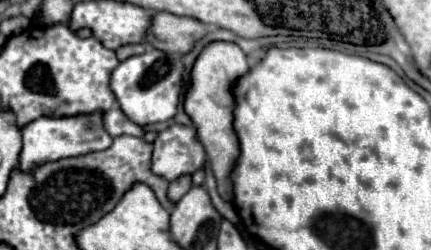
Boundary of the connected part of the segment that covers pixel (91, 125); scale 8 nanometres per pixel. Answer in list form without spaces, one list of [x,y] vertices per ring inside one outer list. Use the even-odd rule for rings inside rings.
[[[102,112],[92,114],[76,114],[76,116],[42,116],[28,122],[22,128],[22,152],[18,160],[18,168],[28,172],[44,162],[60,160],[68,156],[80,156],[94,150],[106,150],[112,144],[112,136],[106,132],[102,122]]]

